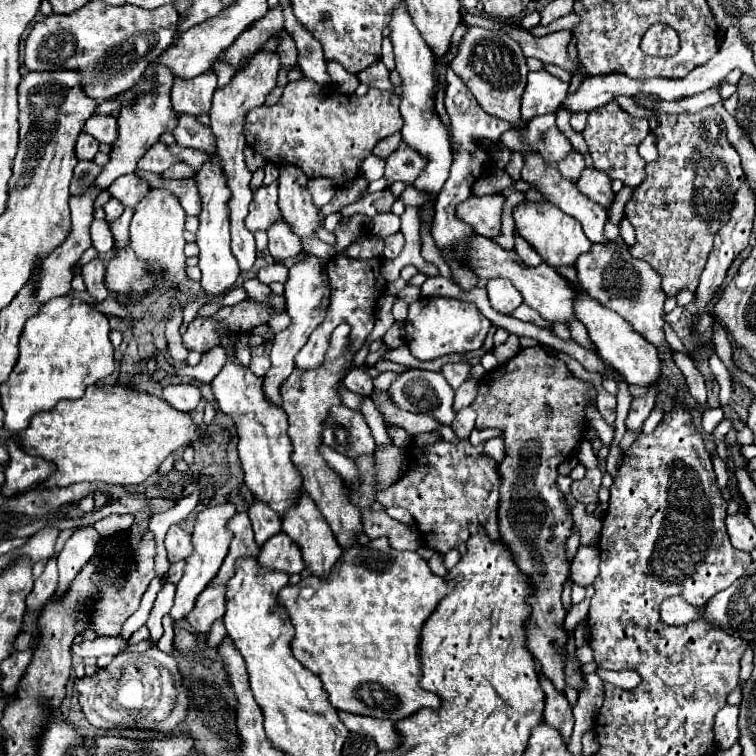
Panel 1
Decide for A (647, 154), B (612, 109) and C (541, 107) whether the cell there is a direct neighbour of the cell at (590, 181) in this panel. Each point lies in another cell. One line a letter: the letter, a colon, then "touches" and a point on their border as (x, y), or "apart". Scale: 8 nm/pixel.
A: apart
B: touches (603, 172)
C: apart

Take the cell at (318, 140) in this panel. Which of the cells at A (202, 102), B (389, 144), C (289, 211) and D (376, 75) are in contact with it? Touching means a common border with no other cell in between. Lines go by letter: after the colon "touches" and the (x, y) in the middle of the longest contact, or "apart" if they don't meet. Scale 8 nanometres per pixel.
A: apart
B: touches (382, 139)
C: touches (300, 169)
D: touches (386, 89)

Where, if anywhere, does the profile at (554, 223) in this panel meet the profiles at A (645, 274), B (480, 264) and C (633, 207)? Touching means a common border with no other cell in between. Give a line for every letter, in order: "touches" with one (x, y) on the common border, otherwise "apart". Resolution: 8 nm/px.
A: touches (583, 253)
B: touches (548, 264)
C: apart

